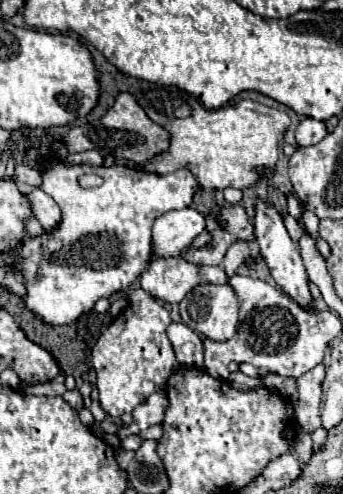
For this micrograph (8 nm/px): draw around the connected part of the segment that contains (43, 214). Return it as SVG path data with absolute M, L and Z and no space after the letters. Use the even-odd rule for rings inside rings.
M35 189L35 191L27 193L27 197L31 199L33 215L37 217L37 221L47 231L55 231L57 223L61 221L61 209L57 207L57 203L45 191L41 191L41 189Z

